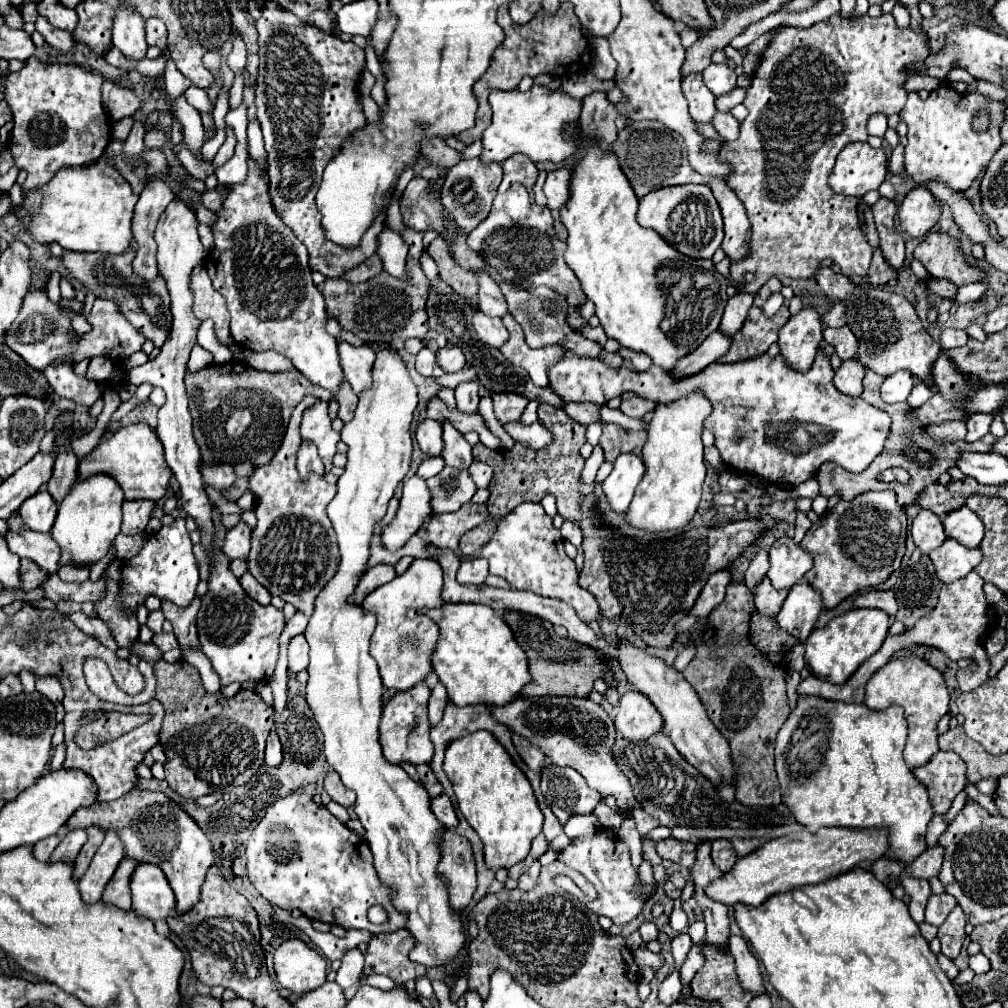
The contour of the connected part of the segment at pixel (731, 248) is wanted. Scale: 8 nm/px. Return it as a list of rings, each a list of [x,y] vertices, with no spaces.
[[[712,177],[708,181],[708,187],[716,195],[724,219],[722,249],[732,261],[742,259],[748,253],[748,241],[750,241],[750,221],[746,217],[744,203],[740,203],[738,195],[722,179]]]

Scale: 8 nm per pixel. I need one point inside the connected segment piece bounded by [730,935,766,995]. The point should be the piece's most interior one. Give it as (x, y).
(747, 967)

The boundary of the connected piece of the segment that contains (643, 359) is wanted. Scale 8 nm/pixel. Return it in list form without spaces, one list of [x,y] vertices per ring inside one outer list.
[[[620,347],[620,349],[618,349],[618,353],[620,353],[626,361],[630,361],[630,363],[634,365],[634,369],[636,369],[636,371],[646,371],[646,369],[652,365],[652,359],[648,359],[648,355],[644,355],[644,353],[628,351],[626,347]]]

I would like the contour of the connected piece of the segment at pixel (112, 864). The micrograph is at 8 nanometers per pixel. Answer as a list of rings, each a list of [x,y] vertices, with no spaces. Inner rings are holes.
[[[106,831],[106,839],[96,851],[88,871],[80,879],[80,893],[86,903],[94,903],[102,897],[104,887],[112,879],[118,863],[124,859],[124,843],[116,831]]]

